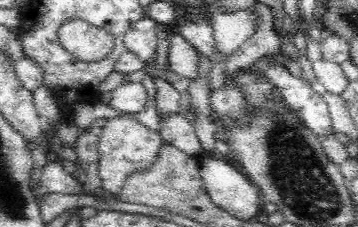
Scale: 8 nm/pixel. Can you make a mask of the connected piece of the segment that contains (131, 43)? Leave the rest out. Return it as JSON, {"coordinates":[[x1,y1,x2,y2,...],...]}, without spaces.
{"coordinates":[[148,16,135,21,124,37,126,51,134,53,145,64,152,62,157,57,157,31,155,27,158,25,154,19]]}

